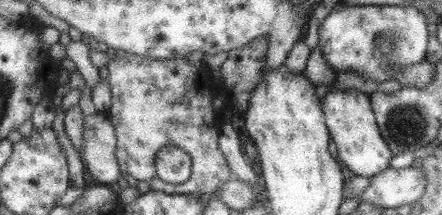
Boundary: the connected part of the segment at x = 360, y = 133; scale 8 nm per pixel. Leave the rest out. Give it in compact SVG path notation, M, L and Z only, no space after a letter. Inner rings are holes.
M333 86L320 103L324 123L330 140L337 147L337 157L351 173L361 177L371 177L388 169L392 157L389 147L378 131L370 107L370 97L358 90L338 90Z

